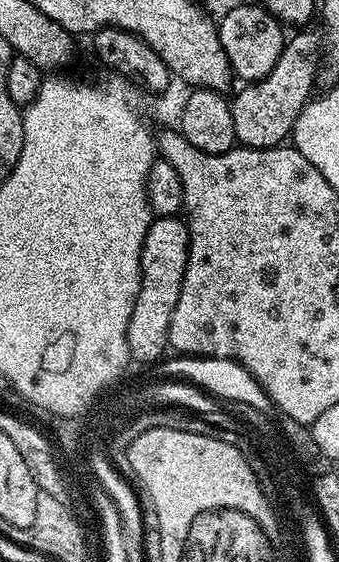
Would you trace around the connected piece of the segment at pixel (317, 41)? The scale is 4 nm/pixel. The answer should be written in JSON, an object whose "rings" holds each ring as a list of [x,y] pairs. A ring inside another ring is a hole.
{"rings":[[[305,27],[288,38],[279,55],[275,67],[261,81],[242,84],[241,90],[237,93],[237,98],[232,98],[233,118],[235,119],[235,135],[237,141],[247,149],[276,149],[282,144],[281,141],[292,134],[295,123],[303,111],[303,107],[314,96],[313,81],[318,80],[319,70],[323,64],[323,37],[320,32],[312,33],[312,28]]]}

